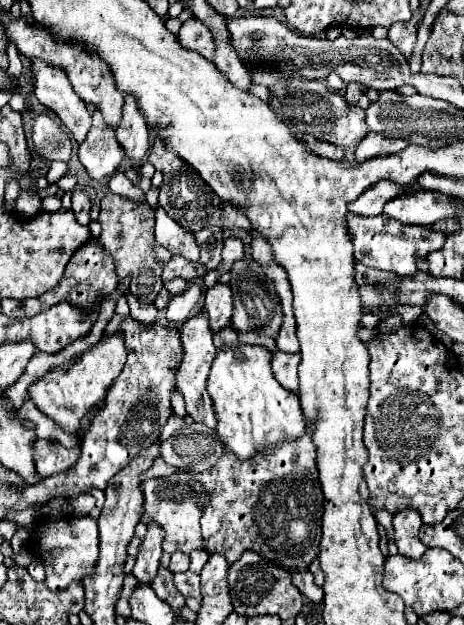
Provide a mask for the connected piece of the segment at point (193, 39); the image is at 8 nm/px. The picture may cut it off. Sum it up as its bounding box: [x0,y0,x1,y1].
[178,19,214,61]

